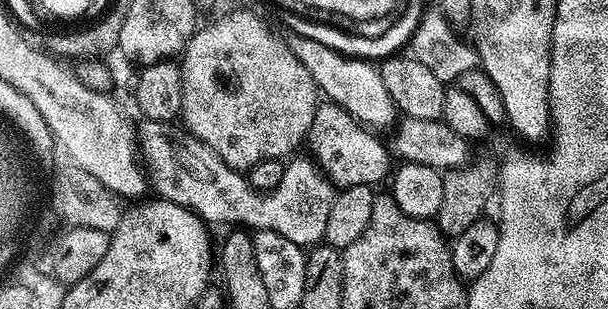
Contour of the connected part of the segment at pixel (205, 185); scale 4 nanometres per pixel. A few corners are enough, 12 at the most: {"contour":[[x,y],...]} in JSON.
{"contour":[[138,129],[157,194],[208,223],[324,241],[338,189],[293,156],[261,192],[198,138]]}

